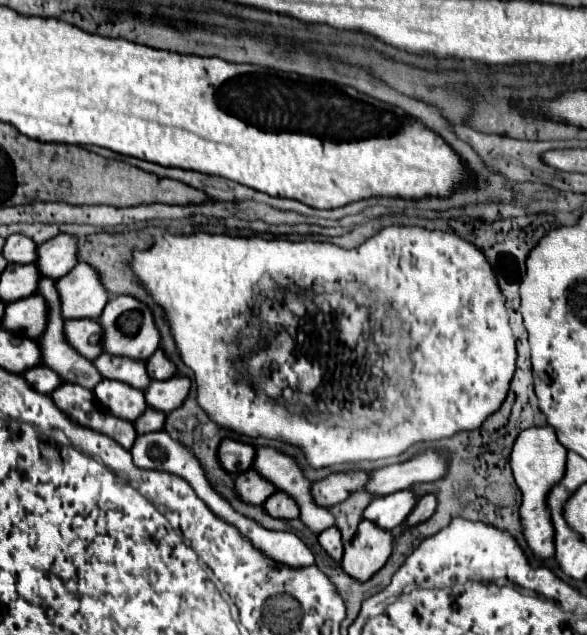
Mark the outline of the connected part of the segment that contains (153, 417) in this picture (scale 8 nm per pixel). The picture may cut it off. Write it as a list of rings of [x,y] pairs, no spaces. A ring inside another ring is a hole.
[[[147,408],[139,420],[135,422],[135,428],[137,428],[137,434],[143,434],[143,432],[151,432],[151,430],[161,430],[163,424],[165,424],[165,412],[161,410],[153,410],[153,408]]]

